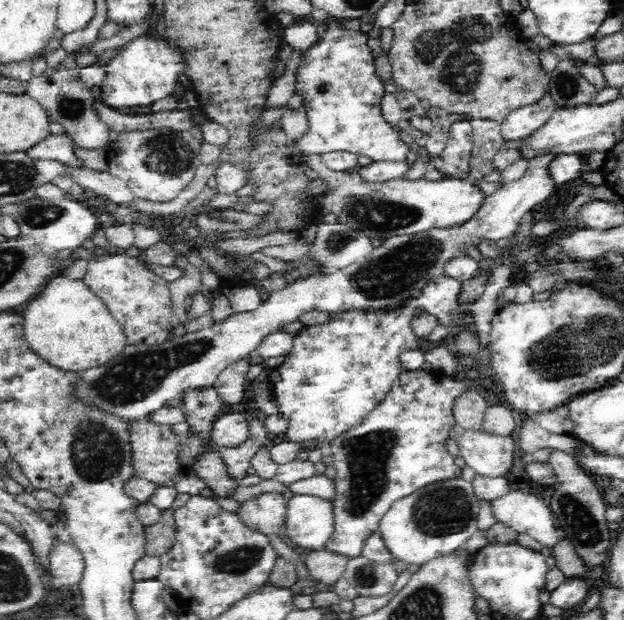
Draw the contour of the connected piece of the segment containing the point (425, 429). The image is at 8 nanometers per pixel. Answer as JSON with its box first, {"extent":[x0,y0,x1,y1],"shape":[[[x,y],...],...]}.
{"extent":[323,370,469,562],"shape":[[[406,370],[393,380],[391,389],[381,403],[374,407],[363,423],[330,441],[335,467],[334,528],[323,550],[341,556],[347,562],[362,556],[363,542],[378,527],[385,512],[393,502],[435,482],[445,479],[461,478],[462,471],[447,452],[445,441],[449,431],[456,424],[452,412],[454,397],[469,386],[454,376],[431,370]]]}

